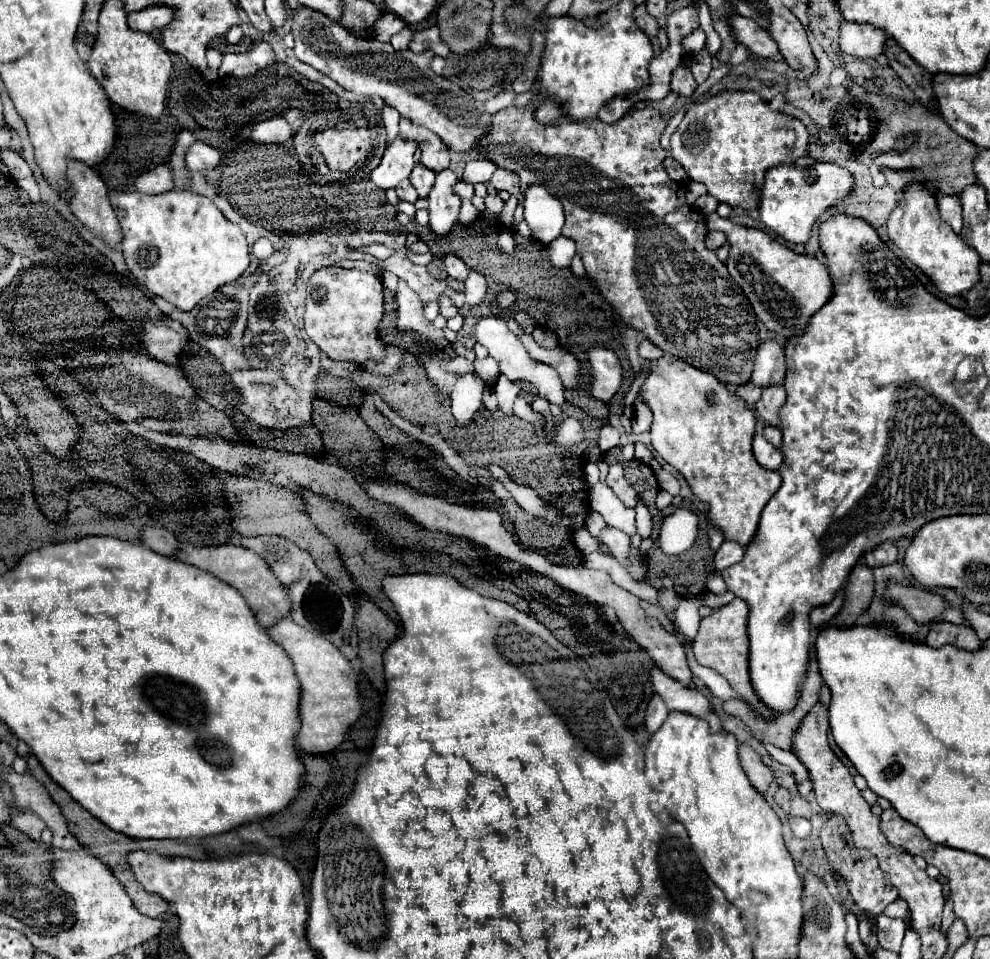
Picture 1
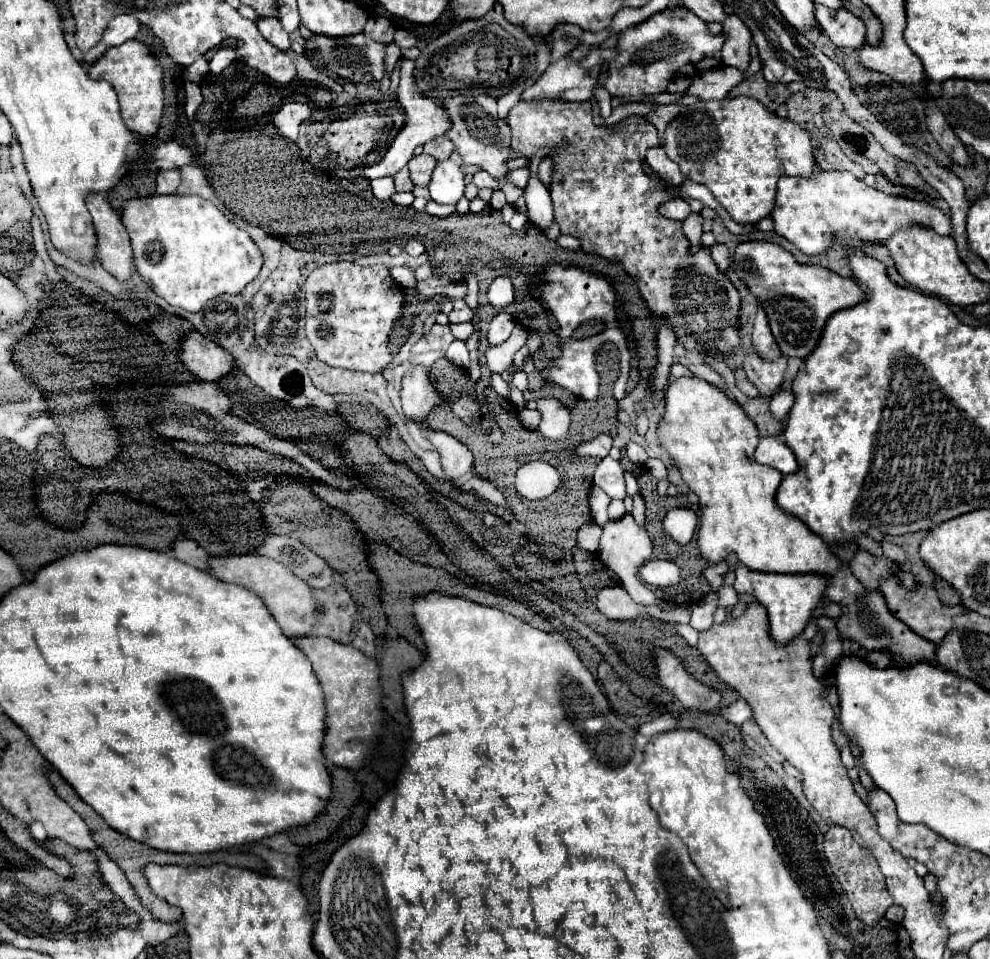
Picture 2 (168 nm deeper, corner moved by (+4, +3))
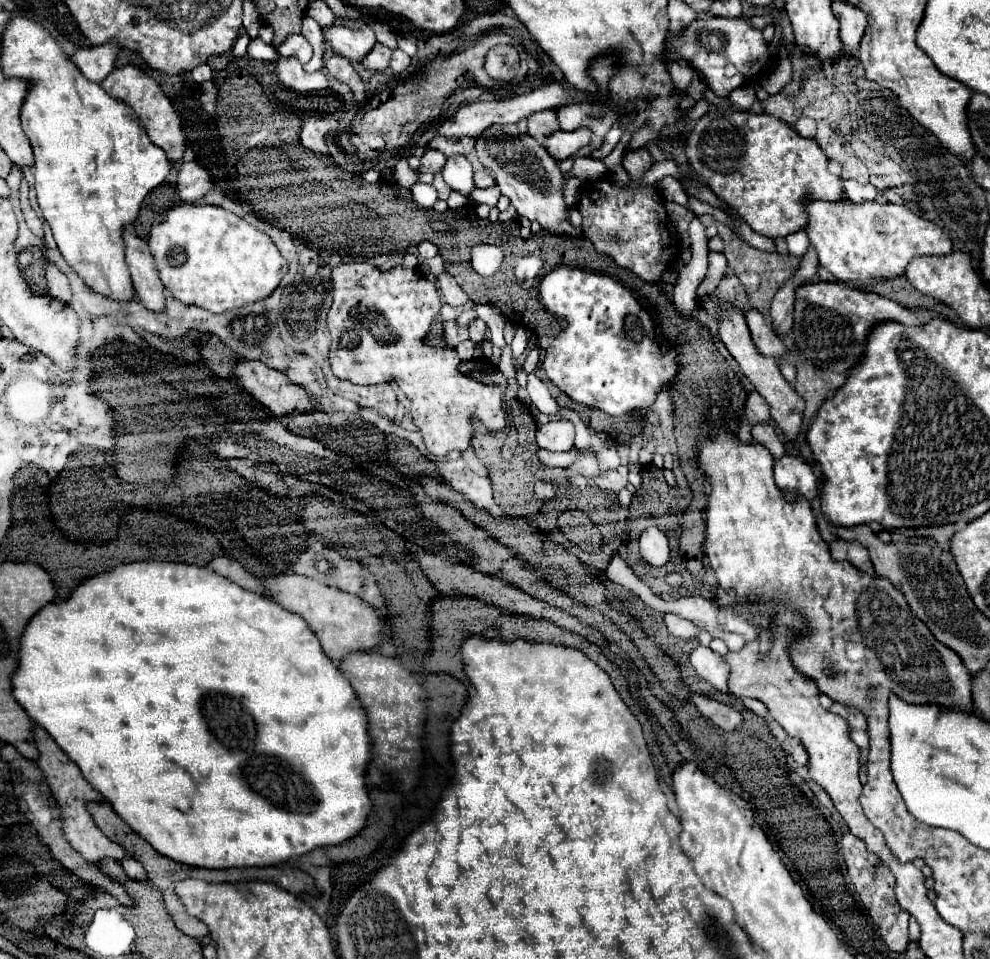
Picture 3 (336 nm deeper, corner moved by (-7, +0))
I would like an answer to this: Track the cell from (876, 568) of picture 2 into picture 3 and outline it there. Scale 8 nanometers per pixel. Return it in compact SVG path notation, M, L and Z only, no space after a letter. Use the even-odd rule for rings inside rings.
M833 541L831 543L831 555L833 555L833 559L847 559L857 569L869 573L871 577L877 575L873 569L873 563L869 559L869 551L857 541Z

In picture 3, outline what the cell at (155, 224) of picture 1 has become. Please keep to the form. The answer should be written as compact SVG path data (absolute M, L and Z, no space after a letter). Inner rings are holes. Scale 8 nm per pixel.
M181 203L171 207L169 221L153 223L147 243L151 247L151 255L155 257L165 289L181 303L201 307L209 313L223 313L269 297L287 273L287 261L281 257L275 243L265 233L257 231L253 225L249 225L235 213L217 205Z

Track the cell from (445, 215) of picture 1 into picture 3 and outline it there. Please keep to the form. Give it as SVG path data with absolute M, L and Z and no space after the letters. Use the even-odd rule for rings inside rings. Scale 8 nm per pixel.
M463 155L449 157L441 175L443 175L445 183L451 187L451 191L457 191L457 193L461 193L465 197L475 189L471 163Z

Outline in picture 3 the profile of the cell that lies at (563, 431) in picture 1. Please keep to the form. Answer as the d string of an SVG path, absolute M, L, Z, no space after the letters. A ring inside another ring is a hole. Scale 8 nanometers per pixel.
M549 421L537 426L537 445L549 451L567 451L573 447L575 427L571 421Z

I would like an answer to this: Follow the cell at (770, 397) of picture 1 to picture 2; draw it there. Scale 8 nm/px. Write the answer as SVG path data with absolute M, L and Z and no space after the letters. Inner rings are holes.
M746 352L744 356L744 372L746 378L760 390L760 394L774 394L778 386L784 380L786 370L786 356L780 356L778 360L766 360L762 356L756 356L756 352Z

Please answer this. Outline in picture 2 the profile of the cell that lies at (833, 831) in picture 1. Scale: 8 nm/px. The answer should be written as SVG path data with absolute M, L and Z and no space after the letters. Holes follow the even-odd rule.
M830 826L830 830L826 832L826 838L824 838L824 852L826 852L826 858L832 866L832 872L834 872L836 880L840 882L848 900L852 902L852 908L854 908L856 916L864 924L876 926L878 920L886 916L886 910L894 904L892 896L886 890L884 876L878 870L876 858L866 848L856 844L856 840L848 832L848 828L842 828L842 826Z

